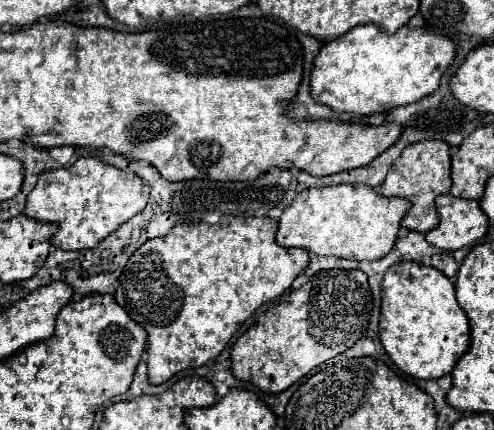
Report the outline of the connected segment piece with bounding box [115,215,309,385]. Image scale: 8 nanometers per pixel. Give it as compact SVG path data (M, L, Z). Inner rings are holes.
M223 215L219 223L175 225L167 237L145 241L127 261L115 299L147 331L149 383L161 385L183 369L201 367L213 361L229 343L237 327L247 321L265 301L275 299L291 287L293 279L307 267L309 253L297 247L281 247L275 241L277 219Z

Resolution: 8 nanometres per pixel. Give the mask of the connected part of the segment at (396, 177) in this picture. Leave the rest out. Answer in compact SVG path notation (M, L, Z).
M421 141L415 145L409 145L393 163L393 167L389 169L383 185L381 185L381 193L391 197L403 197L407 201L411 201L411 211L403 217L403 225L411 231L421 231L427 233L429 229L435 229L435 225L439 225L439 215L435 209L435 197L449 193L451 189L451 171L449 171L449 145L445 141Z

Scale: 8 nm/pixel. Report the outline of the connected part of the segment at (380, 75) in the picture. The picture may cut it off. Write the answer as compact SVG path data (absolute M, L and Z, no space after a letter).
M359 25L347 31L345 35L327 41L321 51L317 53L311 69L311 97L321 103L329 105L331 109L343 113L357 113L357 115L373 115L373 113L385 113L399 105L409 105L413 101L423 99L425 95L431 95L441 81L443 71L455 57L457 45L445 37L439 37L435 33L429 33L425 29L409 29L401 27L395 35L387 35L379 25Z

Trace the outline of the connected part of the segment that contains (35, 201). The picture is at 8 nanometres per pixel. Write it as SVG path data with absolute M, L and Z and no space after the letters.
M81 157L71 167L45 171L35 189L27 195L25 215L37 221L57 223L59 231L51 237L51 245L65 251L91 249L113 233L121 223L137 215L149 199L149 185L135 173L125 173L105 165L95 157Z

